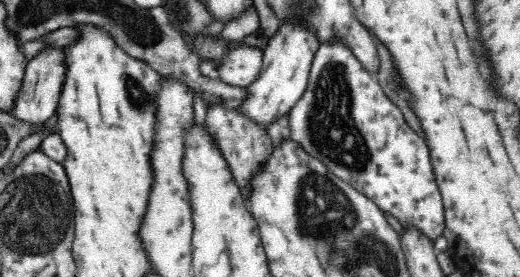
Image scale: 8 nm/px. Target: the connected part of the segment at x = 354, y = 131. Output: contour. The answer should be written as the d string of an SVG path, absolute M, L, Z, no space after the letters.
M331 38L320 44L312 60L307 88L290 110L288 119L293 142L323 162L334 176L370 198L383 213L399 220L403 228L419 229L419 233L431 239L433 244L444 236L443 197L435 181L427 143L413 131L401 110L385 95L375 75L365 70L352 50L340 40Z

